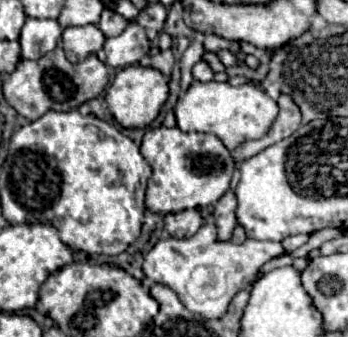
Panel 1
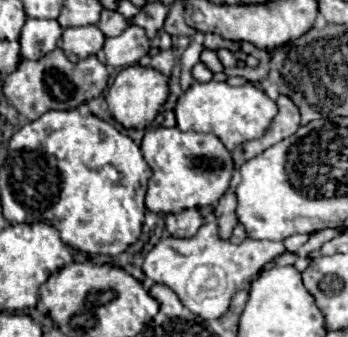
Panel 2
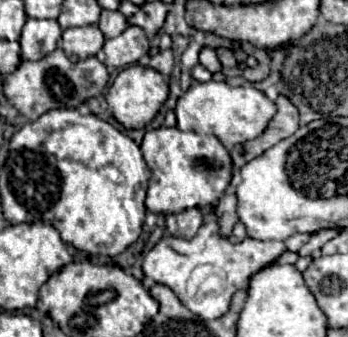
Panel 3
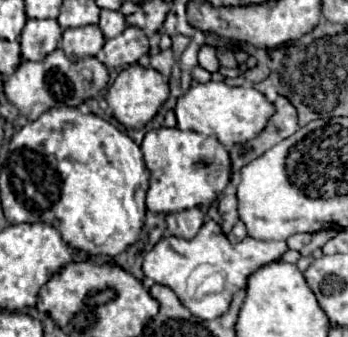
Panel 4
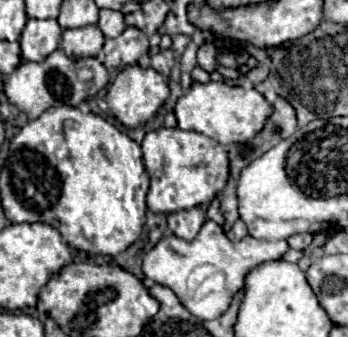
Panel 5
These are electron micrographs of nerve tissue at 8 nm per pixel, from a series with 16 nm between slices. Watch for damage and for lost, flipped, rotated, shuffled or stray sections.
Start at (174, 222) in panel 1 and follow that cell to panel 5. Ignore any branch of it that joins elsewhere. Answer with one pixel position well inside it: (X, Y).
(185, 225)

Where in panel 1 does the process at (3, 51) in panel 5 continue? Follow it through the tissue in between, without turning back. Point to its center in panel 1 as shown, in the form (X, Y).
(5, 56)

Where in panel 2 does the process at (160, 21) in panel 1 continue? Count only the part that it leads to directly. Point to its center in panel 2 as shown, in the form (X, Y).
(151, 17)

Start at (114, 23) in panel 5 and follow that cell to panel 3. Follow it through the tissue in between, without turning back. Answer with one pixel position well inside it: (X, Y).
(112, 23)

